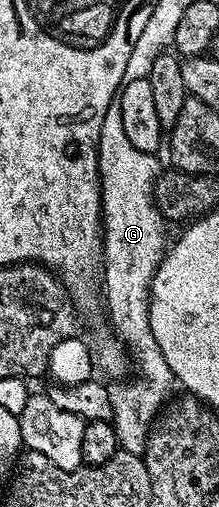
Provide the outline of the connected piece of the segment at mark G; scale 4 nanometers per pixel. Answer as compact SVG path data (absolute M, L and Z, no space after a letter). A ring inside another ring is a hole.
M115 95L105 112L98 141L103 212L102 292L112 332L129 350L136 371L131 379L109 387L113 412L111 422L119 449L138 457L145 453L155 420L176 386L174 373L168 368L162 349L151 334L150 324L151 282L166 251L163 234L166 222L154 201L154 186L162 171L158 160L157 155L134 149L124 133L120 98Z

